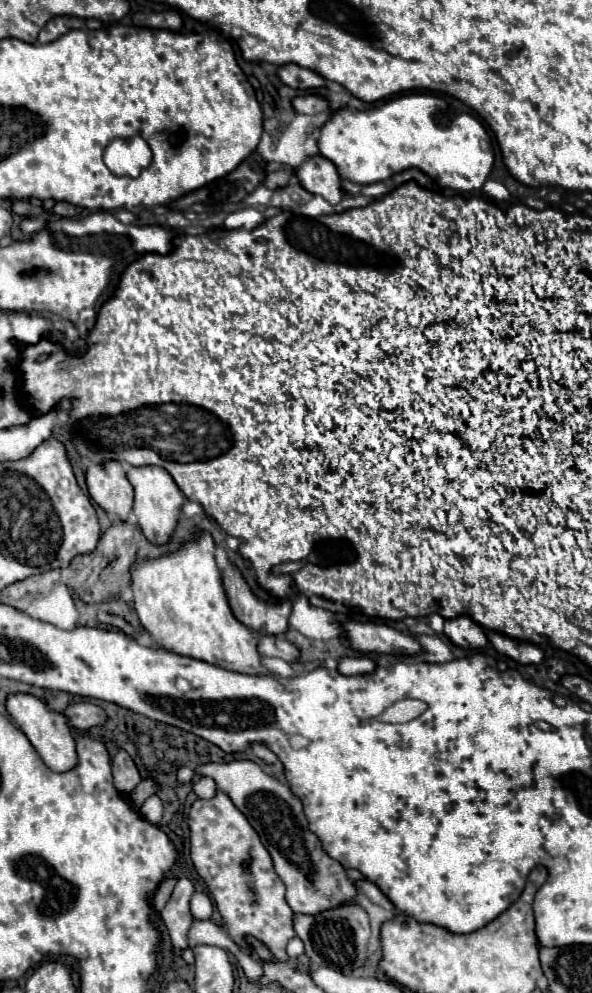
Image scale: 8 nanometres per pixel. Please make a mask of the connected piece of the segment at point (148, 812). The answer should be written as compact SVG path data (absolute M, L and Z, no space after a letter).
M151 795L143 805L141 805L141 815L149 821L149 823L159 823L163 817L163 803L157 795Z

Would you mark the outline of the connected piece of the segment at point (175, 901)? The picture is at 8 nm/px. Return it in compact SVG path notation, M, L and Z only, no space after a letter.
M187 877L177 879L177 885L173 887L173 893L161 911L161 919L169 931L171 943L175 949L185 949L187 947L187 933L193 923L191 911L189 911L189 901L195 893L193 883Z

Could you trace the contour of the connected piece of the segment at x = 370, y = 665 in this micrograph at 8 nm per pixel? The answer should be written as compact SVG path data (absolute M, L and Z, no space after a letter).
M367 655L361 657L343 657L339 661L339 673L353 677L353 675L363 675L363 673L373 673L375 671L375 661L369 659Z

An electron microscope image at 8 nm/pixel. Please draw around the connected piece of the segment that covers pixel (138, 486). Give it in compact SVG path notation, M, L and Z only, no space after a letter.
M129 467L127 477L135 489L133 513L137 517L139 527L143 529L143 535L147 537L147 541L155 541L155 545L169 543L169 539L175 533L179 521L179 509L185 503L185 495L181 493L173 477L161 467Z

